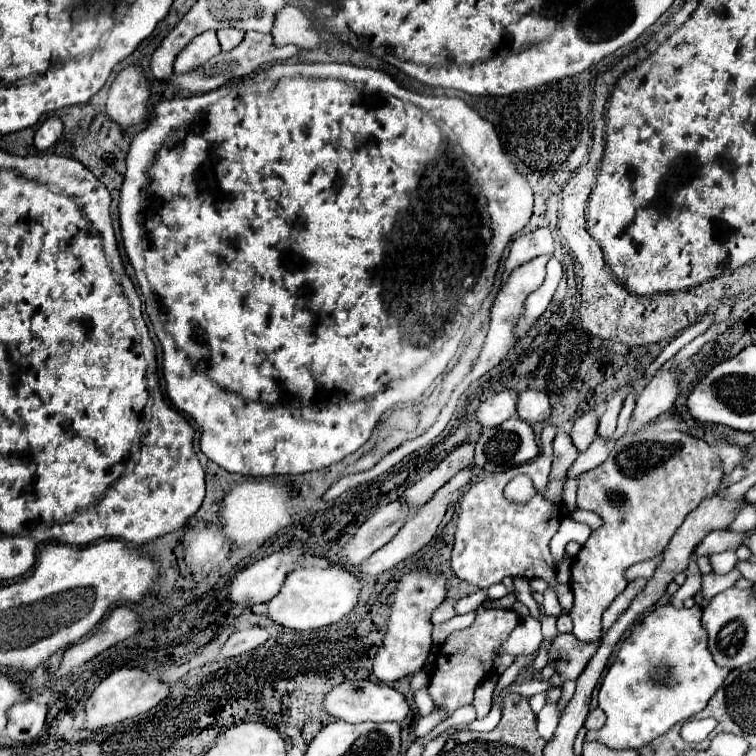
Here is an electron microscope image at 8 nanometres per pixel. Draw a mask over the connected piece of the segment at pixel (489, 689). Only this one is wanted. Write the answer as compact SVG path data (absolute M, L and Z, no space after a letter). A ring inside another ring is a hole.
M493 675L489 679L485 679L477 691L475 691L475 699L473 699L473 707L475 707L475 713L477 713L477 719L483 719L489 709L491 709L491 695L493 695L493 689L495 689L495 683L497 683L499 675Z

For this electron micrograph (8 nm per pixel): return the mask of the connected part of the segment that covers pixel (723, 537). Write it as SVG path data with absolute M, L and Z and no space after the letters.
M711 531L697 547L695 555L713 555L713 553L723 553L727 549L737 549L742 545L746 533L736 533L735 531Z

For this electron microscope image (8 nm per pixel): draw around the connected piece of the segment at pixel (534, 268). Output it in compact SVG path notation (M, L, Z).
M539 255L533 261L527 261L523 265L519 265L517 269L513 269L507 277L505 287L501 287L501 291L497 293L493 305L491 305L491 323L489 323L489 333L485 337L485 345L479 351L479 357L473 363L473 369L483 369L483 373L491 371L495 365L499 365L499 361L509 353L509 349L513 347L515 339L513 339L513 323L517 323L517 315L521 315L521 307L523 301L527 299L529 293L533 293L545 279L545 265L551 259L551 255Z

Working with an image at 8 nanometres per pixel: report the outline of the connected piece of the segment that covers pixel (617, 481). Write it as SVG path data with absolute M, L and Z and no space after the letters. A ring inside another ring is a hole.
M641 429L637 433L625 433L611 447L611 453L605 463L583 473L577 485L577 507L593 511L603 519L603 525L591 531L591 537L581 547L579 555L571 567L571 589L575 595L575 607L569 617L573 619L573 635L579 641L591 643L601 637L601 613L611 605L611 601L621 595L627 587L625 571L645 559L651 559L663 553L669 545L671 535L683 523L685 515L693 511L705 495L711 495L721 487L723 467L717 453L703 441L689 433L681 431L653 431Z

